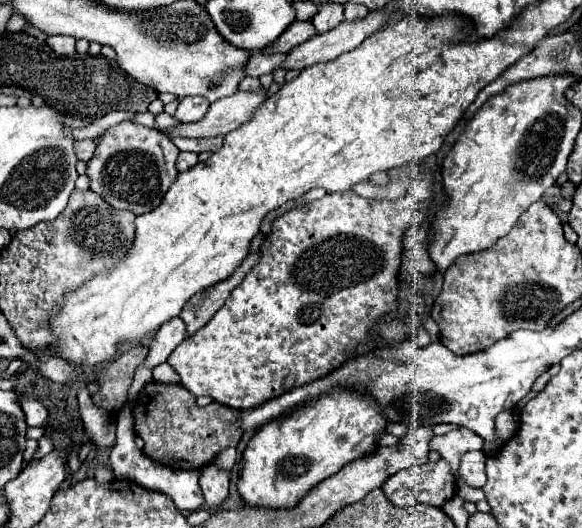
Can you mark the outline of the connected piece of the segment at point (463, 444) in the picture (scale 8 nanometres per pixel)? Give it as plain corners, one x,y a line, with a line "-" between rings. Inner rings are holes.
453,429
447,435
433,437
431,443
429,443
429,447
435,449
435,451
439,451
445,457
445,461
451,463
451,469
453,469
453,473
457,477
459,459
463,457
463,453
481,449
483,441
481,441
481,437
477,437
477,433
473,433
469,429

